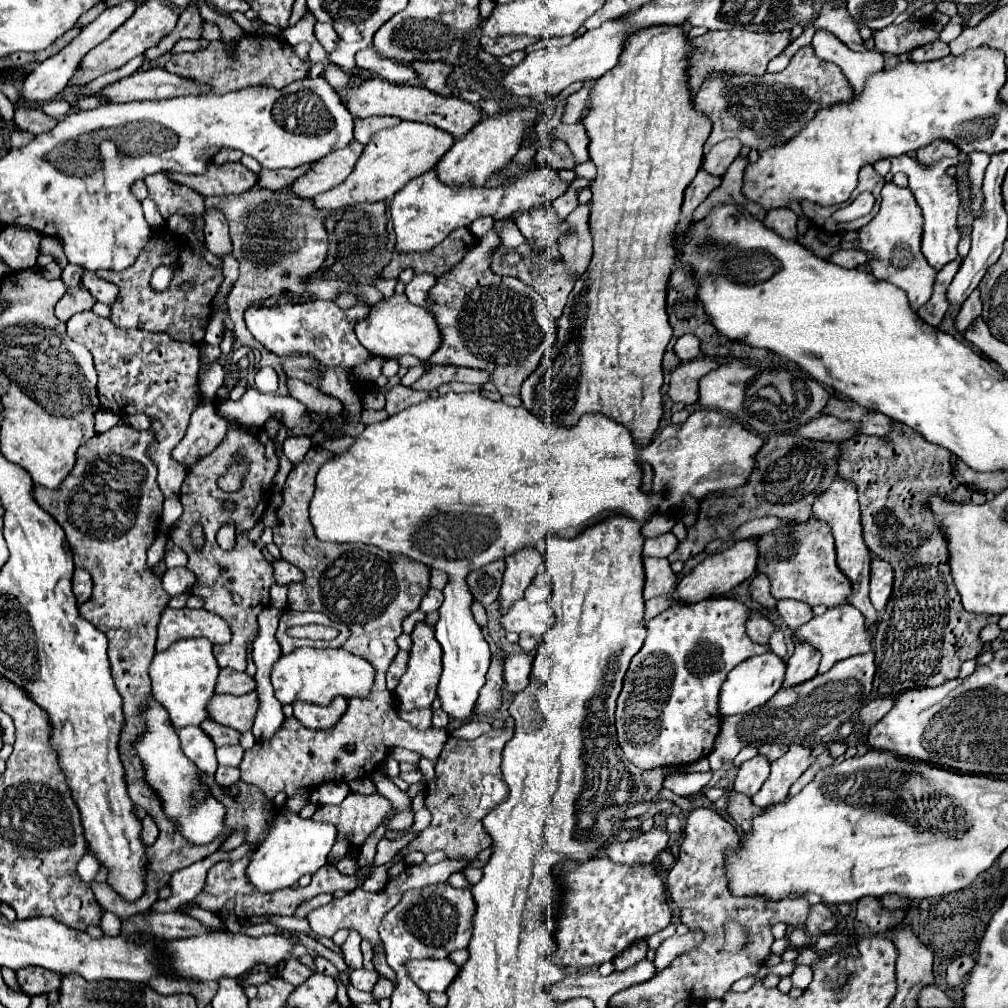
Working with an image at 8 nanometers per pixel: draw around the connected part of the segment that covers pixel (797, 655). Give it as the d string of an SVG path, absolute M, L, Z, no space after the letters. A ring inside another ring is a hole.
M798 644L794 648L794 654L788 660L786 680L784 680L782 688L794 688L794 686L814 678L818 664L820 664L820 652L816 652L808 644Z

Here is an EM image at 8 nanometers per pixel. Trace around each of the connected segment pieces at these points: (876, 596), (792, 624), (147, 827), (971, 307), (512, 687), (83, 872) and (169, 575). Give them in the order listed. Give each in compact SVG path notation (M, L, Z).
M874 558L870 564L870 600L878 612L884 610L890 598L892 582L894 582L894 572L890 564L886 564L880 558Z
M782 600L776 604L776 610L780 612L780 616L784 618L784 624L790 630L796 630L800 624L808 622L814 614L812 608L804 602L796 602L796 600Z
M146 816L144 820L142 820L142 840L144 840L144 844L154 844L154 840L158 838L158 826L154 824L154 820L152 820L152 816Z
M976 288L958 312L958 318L956 318L958 332L964 332L980 316L980 312L982 312L982 302L980 302L980 290Z
M526 652L508 654L504 664L504 690L512 694L524 690L528 686L530 670L532 670L532 656L528 656Z
M86 854L80 862L78 862L78 876L84 878L84 882L92 882L92 878L98 872L98 860L94 860L90 854Z
M170 568L162 576L162 588L170 596L178 596L178 594L190 592L194 582L196 582L196 576L188 568Z

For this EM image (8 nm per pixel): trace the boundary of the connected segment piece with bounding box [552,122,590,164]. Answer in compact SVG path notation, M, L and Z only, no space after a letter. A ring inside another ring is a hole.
M558 124L552 134L556 138L560 138L562 142L566 142L566 146L572 150L574 158L580 162L586 162L590 158L588 154L588 144L590 144L590 138L586 136L586 130L584 130L584 124Z

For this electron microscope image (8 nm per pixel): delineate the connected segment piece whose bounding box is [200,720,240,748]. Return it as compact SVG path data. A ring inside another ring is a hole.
M204 720L200 724L200 728L206 732L206 736L210 736L210 740L214 742L214 746L224 746L224 744L238 744L238 736L240 732L234 732L232 728L228 726L220 726L212 720Z

